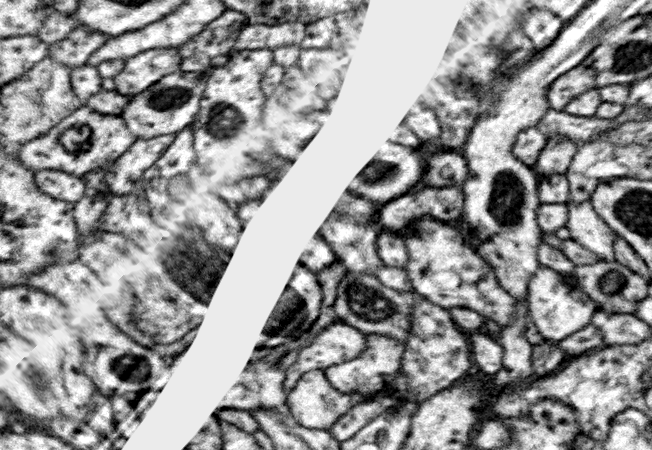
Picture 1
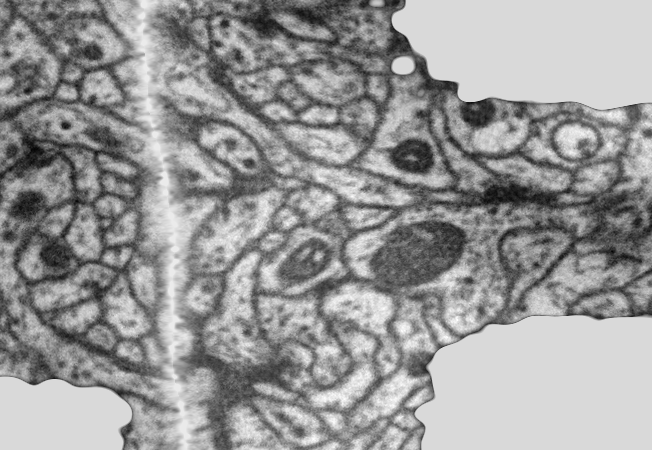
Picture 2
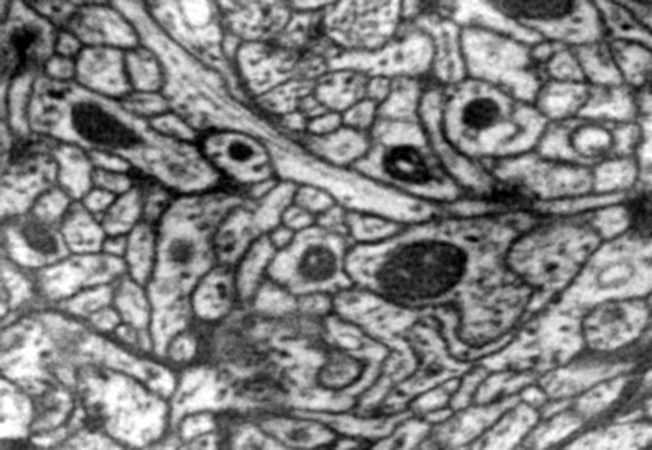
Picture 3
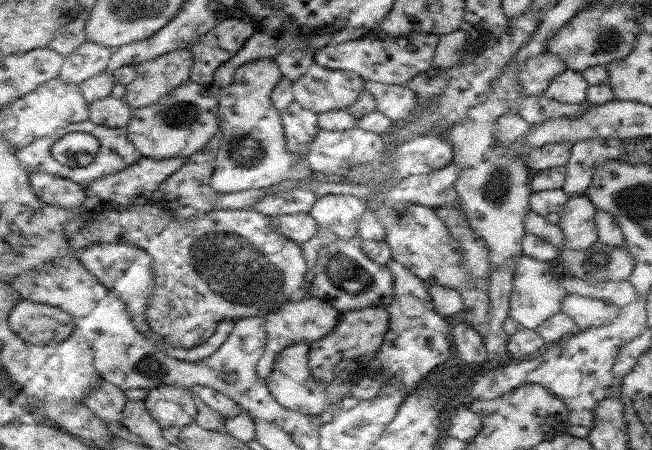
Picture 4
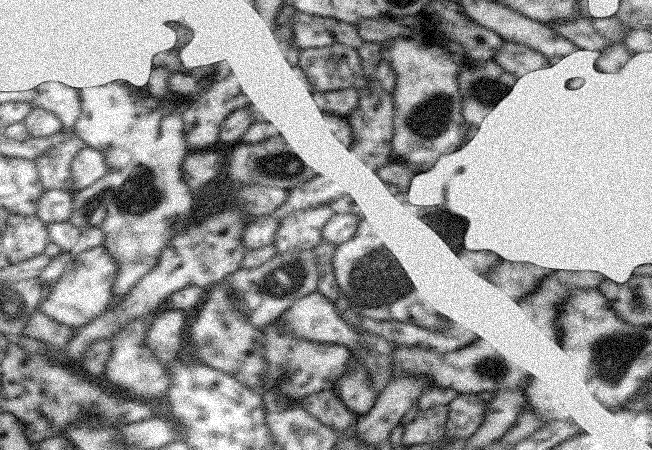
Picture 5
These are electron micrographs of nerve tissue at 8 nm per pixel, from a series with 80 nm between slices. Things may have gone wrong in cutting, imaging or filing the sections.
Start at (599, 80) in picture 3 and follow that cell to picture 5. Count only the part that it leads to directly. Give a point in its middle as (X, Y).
(578, 30)

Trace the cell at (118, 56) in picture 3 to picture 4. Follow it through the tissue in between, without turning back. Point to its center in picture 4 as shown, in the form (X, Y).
(570, 87)

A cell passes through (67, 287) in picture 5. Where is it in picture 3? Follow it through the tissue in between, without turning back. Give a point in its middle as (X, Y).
(130, 301)

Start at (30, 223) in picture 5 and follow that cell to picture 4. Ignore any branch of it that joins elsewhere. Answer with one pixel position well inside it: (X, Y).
(578, 222)

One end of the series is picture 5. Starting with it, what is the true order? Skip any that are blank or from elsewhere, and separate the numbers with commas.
5, 1, 4, 2, 3

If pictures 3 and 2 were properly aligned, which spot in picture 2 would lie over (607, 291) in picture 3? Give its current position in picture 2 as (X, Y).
(588, 279)

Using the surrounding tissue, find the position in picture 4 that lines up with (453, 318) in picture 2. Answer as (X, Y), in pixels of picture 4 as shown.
(196, 335)

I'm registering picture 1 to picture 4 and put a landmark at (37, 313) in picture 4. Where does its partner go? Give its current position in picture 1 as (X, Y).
(26, 300)

